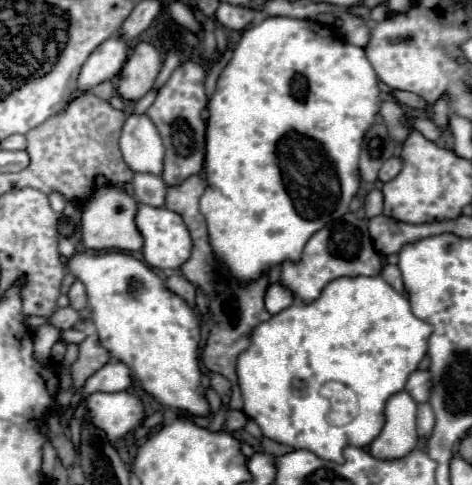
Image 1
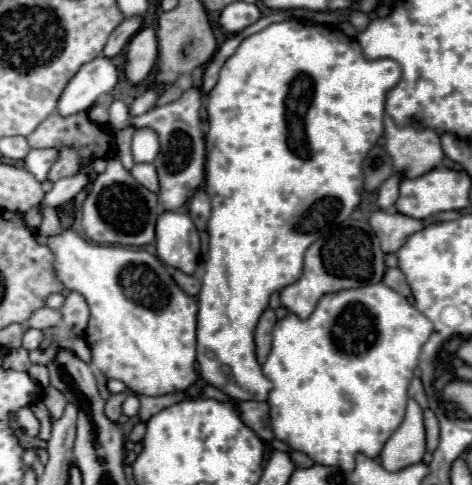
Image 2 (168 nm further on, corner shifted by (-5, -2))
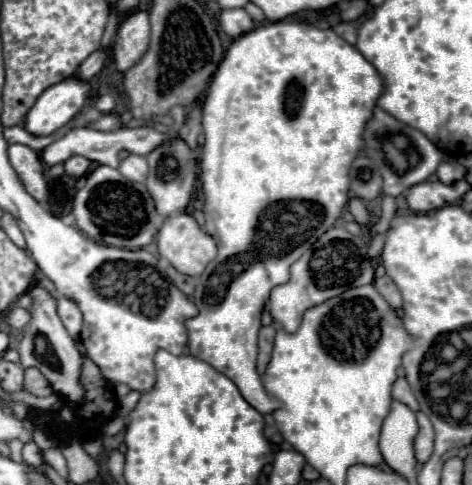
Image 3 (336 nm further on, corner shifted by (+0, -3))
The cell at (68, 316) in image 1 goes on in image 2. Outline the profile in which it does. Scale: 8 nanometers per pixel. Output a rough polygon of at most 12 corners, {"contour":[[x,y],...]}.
{"contour":[[50,307],[38,309],[26,323],[50,329],[62,321],[62,313]]}

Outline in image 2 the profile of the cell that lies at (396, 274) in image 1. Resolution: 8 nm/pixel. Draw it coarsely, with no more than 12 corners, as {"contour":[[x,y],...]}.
{"contour":[[398,267],[386,269],[382,281],[404,297],[410,295],[406,277]]}

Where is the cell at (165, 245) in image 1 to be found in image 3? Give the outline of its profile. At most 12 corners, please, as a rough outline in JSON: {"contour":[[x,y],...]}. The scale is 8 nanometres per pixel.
{"contour":[[191,214],[169,216],[159,254],[187,276],[203,274],[215,240]]}

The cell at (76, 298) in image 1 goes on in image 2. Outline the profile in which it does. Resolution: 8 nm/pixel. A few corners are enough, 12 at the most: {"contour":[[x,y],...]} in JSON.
{"contour":[[80,293],[66,297],[62,311],[64,323],[82,335],[90,311]]}

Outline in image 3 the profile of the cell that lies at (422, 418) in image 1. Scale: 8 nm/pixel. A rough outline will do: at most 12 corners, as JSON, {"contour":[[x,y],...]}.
{"contour":[[417,412],[419,432],[413,448],[417,462],[427,462],[433,452],[433,424]]}

